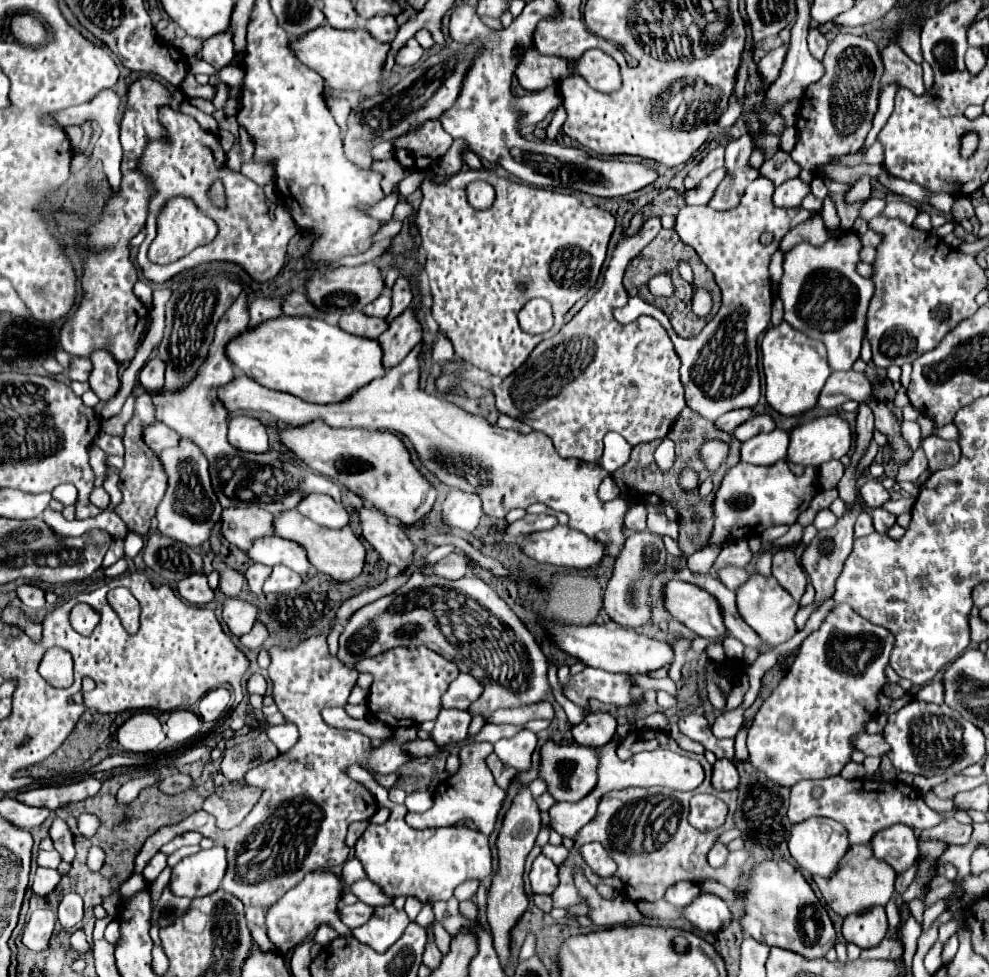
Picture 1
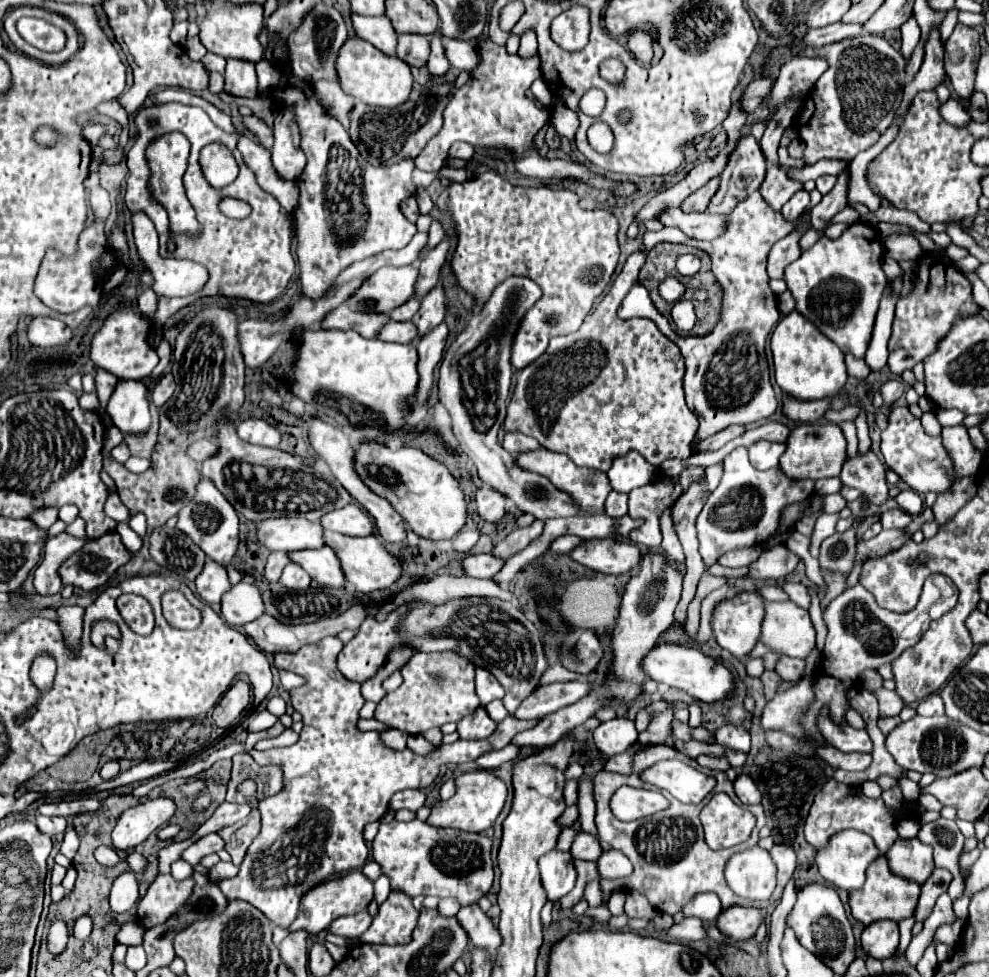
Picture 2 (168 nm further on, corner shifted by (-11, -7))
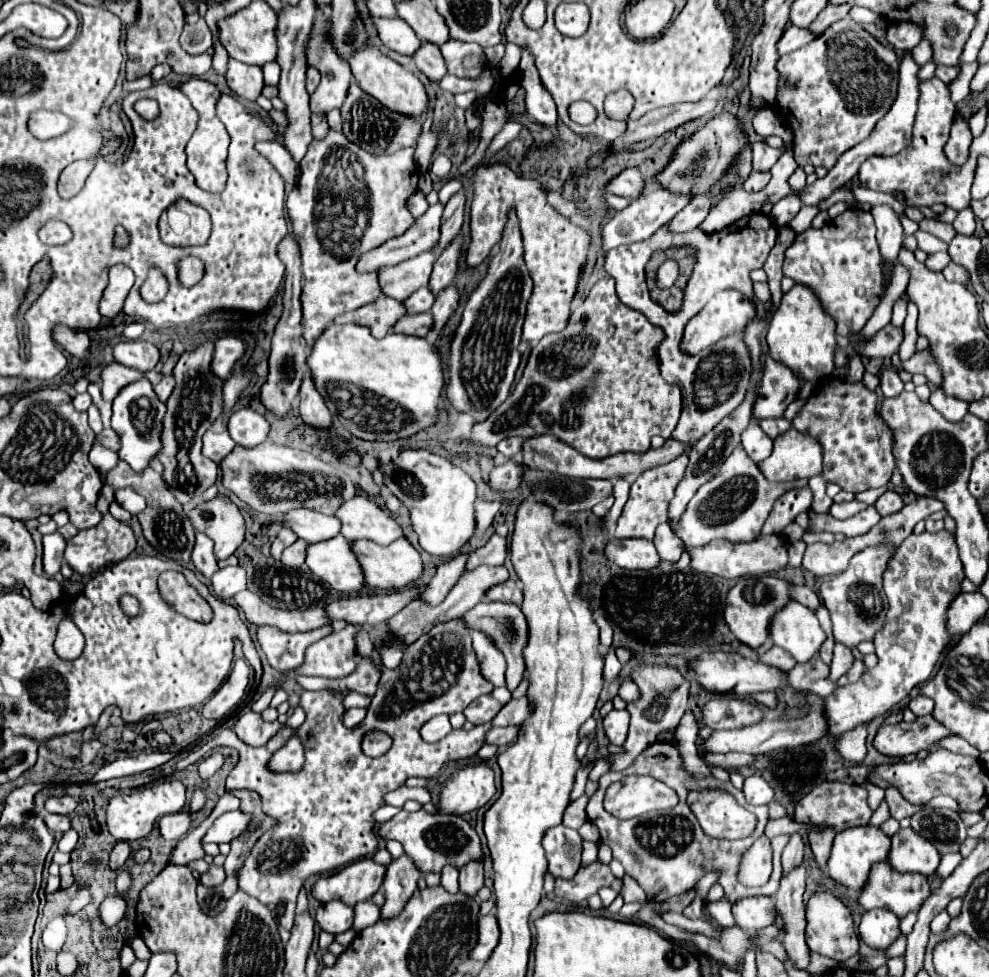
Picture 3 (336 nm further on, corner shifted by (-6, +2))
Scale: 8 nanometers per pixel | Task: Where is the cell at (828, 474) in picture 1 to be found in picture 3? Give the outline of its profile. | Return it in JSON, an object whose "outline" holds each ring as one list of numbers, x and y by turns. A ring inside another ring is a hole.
{"outline":[[854,356,849,362,849,370,846,375,846,381,859,382,862,380,865,368,861,362,860,356]]}

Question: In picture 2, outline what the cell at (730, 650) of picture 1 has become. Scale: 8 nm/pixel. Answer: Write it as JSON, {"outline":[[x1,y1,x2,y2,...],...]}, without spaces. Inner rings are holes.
{"outline":[[784,601,784,607,768,607,770,603,766,603,766,619,762,621,762,635,760,641,754,649,747,655,748,659,763,657,766,653,780,653,786,657,798,657,798,659,806,659,810,655,810,651,814,649,814,625,810,621,808,611,804,611,802,607,798,607,794,601]]}

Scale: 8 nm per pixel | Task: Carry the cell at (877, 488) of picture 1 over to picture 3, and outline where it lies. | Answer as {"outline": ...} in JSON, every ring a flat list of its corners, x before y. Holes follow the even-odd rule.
{"outline":[[831,376,819,380,813,396,791,424,799,432,809,432,821,442,823,478,827,482,853,494,889,484,895,468,895,458,891,454,893,434,879,416,875,392,869,392,861,382,849,384,845,380,833,380]]}

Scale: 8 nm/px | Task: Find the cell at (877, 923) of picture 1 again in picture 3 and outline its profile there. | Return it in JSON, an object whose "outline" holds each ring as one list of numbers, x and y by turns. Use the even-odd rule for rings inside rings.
{"outline":[[869,910,861,918,859,936,871,948,885,950,897,940,899,934,899,918,889,910]]}

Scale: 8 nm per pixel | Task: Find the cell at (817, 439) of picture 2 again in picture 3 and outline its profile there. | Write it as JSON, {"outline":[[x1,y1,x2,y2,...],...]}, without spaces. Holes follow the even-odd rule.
{"outline":[[789,428,775,446,769,458,761,464,761,472,771,482,787,482,791,478,811,478,821,474,821,444,811,434,801,434]]}

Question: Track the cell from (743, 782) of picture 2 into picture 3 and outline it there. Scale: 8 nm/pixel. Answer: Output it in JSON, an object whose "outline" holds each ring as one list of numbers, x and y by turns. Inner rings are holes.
{"outline":[[749,776,745,778,743,792,749,804,759,806,759,804,769,804,773,800,773,790,771,786,761,778,761,776]]}

